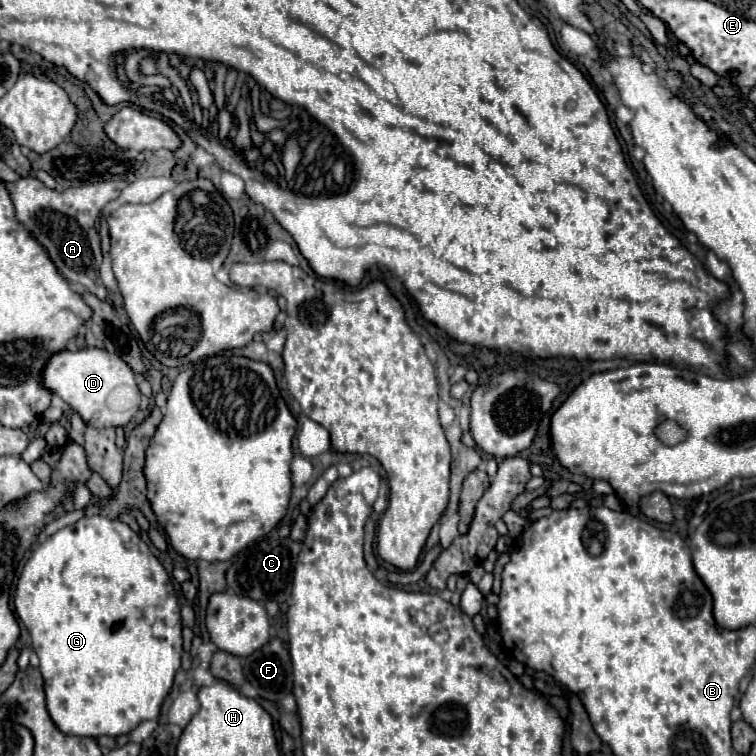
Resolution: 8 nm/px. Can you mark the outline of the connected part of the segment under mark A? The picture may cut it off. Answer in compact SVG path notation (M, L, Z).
M21 178L19 182L7 184L11 192L17 220L27 226L27 230L39 240L39 244L49 252L51 260L59 268L59 272L69 280L83 284L91 294L97 298L107 296L107 288L99 278L101 266L101 244L99 234L95 230L95 220L101 214L103 206L115 200L129 182L113 180L113 182L97 182L97 184L83 184L77 188L69 188L65 192L57 192L47 188L37 178Z

